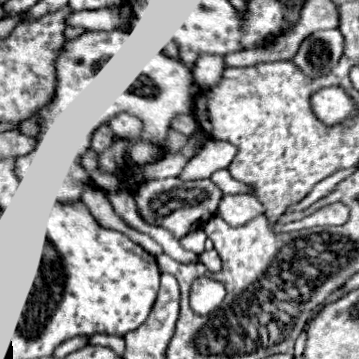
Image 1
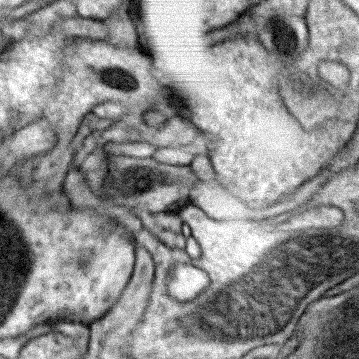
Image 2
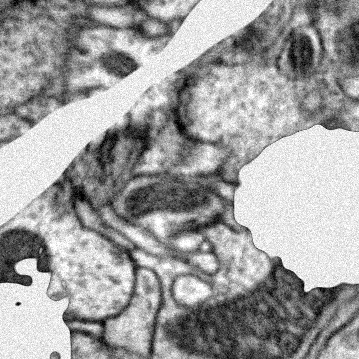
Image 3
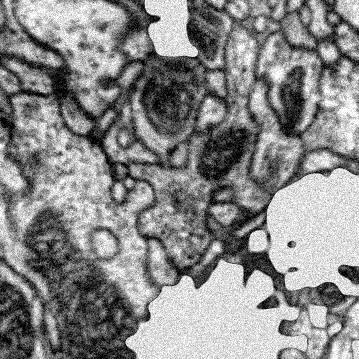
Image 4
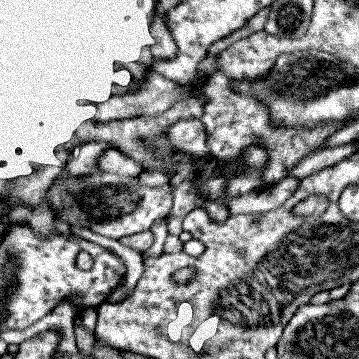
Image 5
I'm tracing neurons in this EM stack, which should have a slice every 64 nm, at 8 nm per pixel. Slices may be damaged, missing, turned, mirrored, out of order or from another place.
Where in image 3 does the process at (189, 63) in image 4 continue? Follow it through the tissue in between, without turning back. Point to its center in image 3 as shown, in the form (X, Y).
(141, 201)

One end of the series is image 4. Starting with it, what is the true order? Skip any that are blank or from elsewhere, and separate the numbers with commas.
4, 5, 2, 1, 3

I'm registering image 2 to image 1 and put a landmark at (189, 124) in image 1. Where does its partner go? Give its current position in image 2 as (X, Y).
(165, 111)

